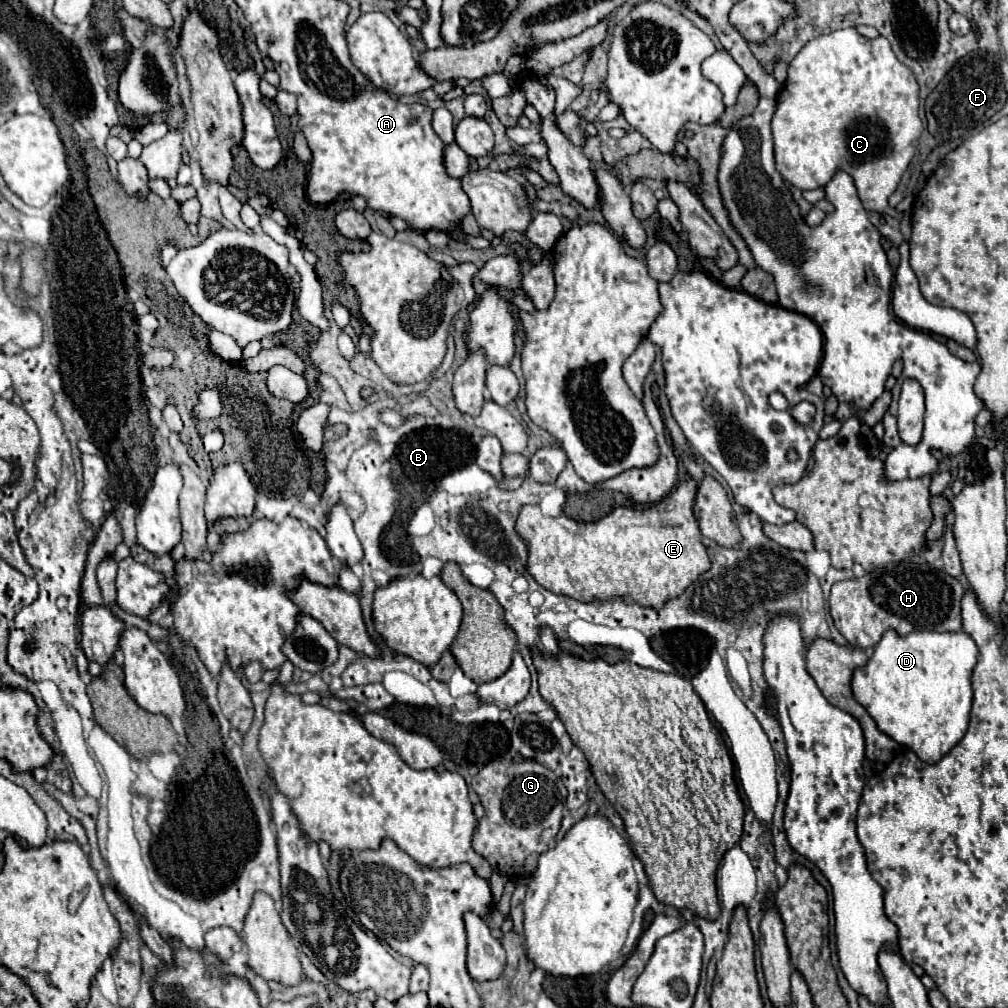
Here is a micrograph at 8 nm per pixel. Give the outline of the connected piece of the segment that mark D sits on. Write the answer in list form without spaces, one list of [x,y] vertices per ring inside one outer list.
[[[887,630],[873,658],[853,674],[855,700],[871,714],[879,730],[911,748],[923,762],[939,762],[967,732],[973,688],[971,672],[979,648],[967,632],[911,632],[899,636]]]

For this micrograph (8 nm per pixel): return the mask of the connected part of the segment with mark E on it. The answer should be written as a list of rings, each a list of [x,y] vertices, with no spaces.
[[[689,478],[649,508],[621,506],[593,524],[581,524],[567,516],[547,518],[539,506],[523,506],[517,532],[529,546],[531,576],[549,592],[583,602],[631,596],[641,606],[661,608],[711,568],[693,514],[697,486],[697,480]]]

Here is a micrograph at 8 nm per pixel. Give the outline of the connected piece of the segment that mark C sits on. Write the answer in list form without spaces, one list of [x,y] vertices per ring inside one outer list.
[[[843,28],[843,30],[835,30],[831,34],[825,34],[825,36],[817,36],[817,38],[809,40],[801,48],[801,52],[793,58],[793,62],[789,64],[789,76],[787,76],[785,84],[781,86],[779,96],[777,96],[777,110],[775,110],[773,122],[771,122],[773,138],[775,138],[777,170],[781,172],[781,176],[789,184],[793,184],[799,190],[821,188],[821,186],[825,186],[825,184],[831,182],[831,178],[835,176],[837,170],[847,172],[853,178],[855,186],[857,186],[857,194],[859,194],[865,210],[871,210],[871,212],[889,212],[889,202],[887,200],[897,190],[903,172],[909,168],[909,162],[911,162],[911,158],[913,158],[913,154],[917,150],[917,144],[919,144],[919,138],[921,138],[921,132],[923,132],[923,124],[921,124],[921,118],[919,118],[919,112],[917,110],[919,110],[919,84],[917,84],[913,72],[897,60],[897,56],[893,54],[891,44],[889,44],[887,38],[879,36],[875,40],[869,40],[869,38],[863,38],[855,28]]]

